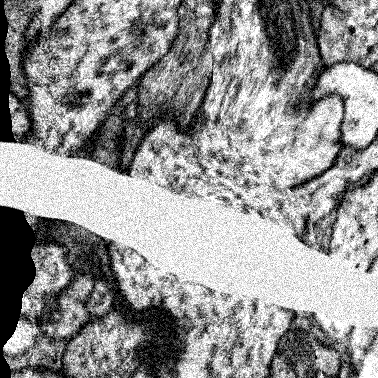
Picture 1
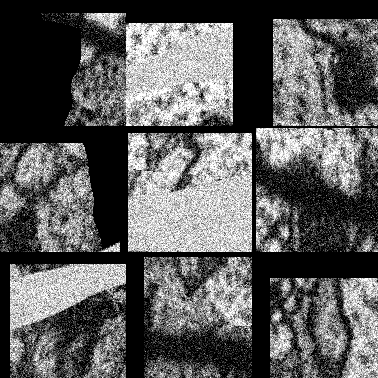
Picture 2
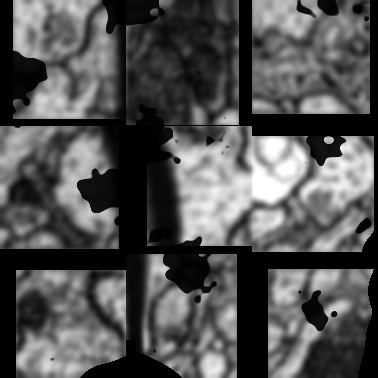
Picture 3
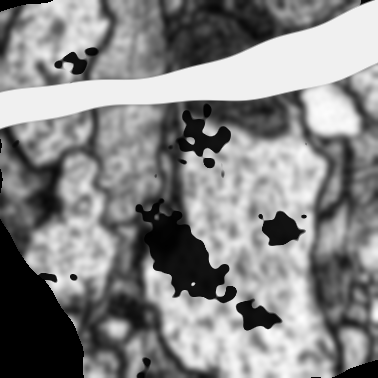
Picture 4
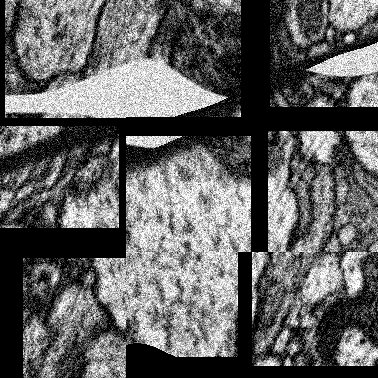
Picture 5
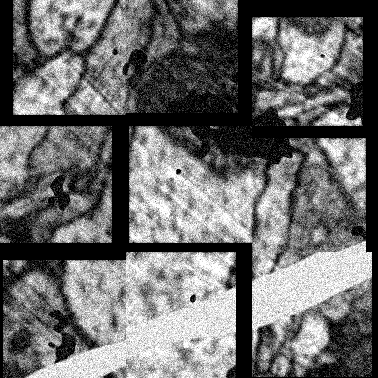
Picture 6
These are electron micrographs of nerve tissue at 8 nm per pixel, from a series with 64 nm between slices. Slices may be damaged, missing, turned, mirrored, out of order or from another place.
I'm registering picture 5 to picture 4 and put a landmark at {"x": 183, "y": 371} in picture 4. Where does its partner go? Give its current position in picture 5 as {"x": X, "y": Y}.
{"x": 119, "y": 332}

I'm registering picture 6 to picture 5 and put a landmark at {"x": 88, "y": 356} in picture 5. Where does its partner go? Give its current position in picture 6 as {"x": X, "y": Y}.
{"x": 44, "y": 332}

